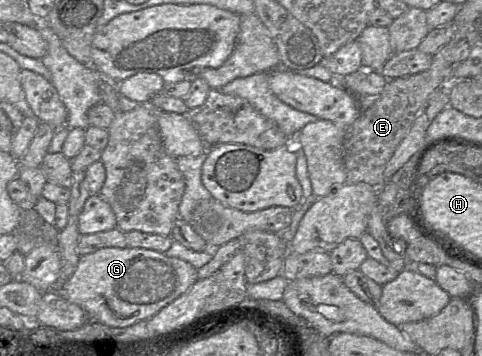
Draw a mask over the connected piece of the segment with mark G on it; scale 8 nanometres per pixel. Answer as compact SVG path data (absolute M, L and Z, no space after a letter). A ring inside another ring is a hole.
M102 248L80 257L74 273L66 282L57 284L51 290L59 291L68 301L82 308L89 321L123 328L148 320L183 295L198 280L198 269L184 260L164 253L143 248Z

